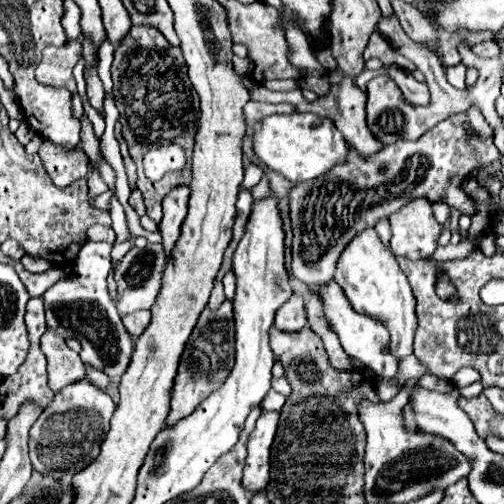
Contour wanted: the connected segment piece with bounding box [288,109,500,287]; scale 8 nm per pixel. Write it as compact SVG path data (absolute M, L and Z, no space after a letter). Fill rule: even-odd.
M478 109L456 113L440 121L416 141L384 145L384 149L372 157L360 157L356 149L348 145L348 161L344 161L344 165L332 169L332 173L324 173L324 177L316 177L316 181L302 181L288 193L294 233L292 275L308 287L326 285L334 277L340 253L354 235L366 227L374 227L380 217L388 217L398 211L410 197L426 197L430 201L444 203L448 185L460 187L472 169L490 165L498 159L500 155L494 147L494 133ZM464 121L470 121L484 137L468 135L462 129Z

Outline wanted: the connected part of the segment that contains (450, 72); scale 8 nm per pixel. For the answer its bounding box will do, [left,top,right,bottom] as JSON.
[446,63,466,89]

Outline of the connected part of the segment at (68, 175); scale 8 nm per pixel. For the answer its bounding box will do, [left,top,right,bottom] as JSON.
[38,141,88,187]

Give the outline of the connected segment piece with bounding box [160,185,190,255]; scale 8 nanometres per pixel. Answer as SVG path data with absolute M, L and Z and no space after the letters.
M176 185L162 201L164 217L160 223L160 235L164 239L166 255L170 255L172 245L176 243L176 237L180 237L180 227L182 227L182 221L186 217L188 197L190 197L190 189L184 185Z

